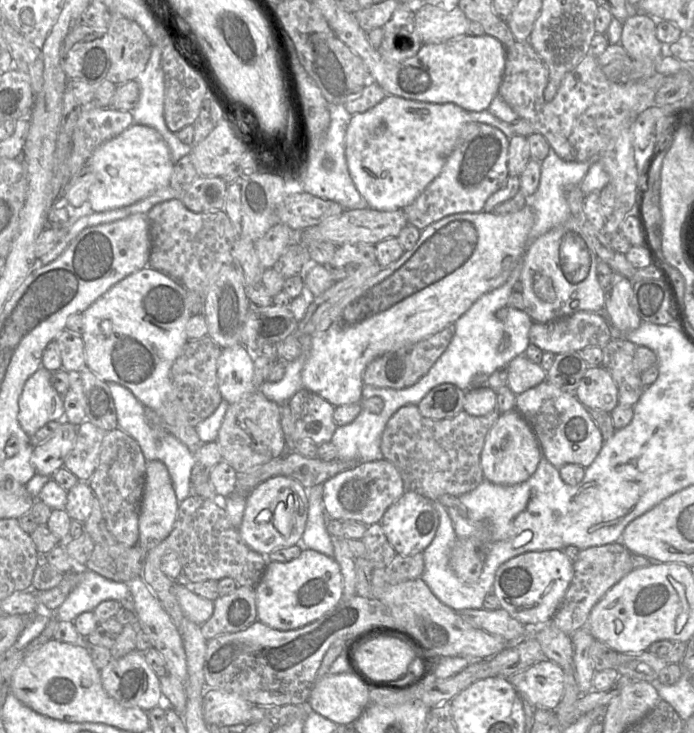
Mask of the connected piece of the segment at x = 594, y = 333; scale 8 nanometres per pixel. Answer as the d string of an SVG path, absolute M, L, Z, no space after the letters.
M578 311L550 322L533 322L531 344L555 355L581 351L585 347L604 347L612 338L612 328L598 312Z

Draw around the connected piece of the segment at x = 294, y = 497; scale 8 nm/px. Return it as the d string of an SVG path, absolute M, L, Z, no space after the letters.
M276 475L261 482L246 495L246 506L238 531L251 549L268 557L276 549L299 544L307 516L307 488L292 477Z

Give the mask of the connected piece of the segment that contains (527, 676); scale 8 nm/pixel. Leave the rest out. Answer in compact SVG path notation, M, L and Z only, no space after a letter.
M545 659L508 678L522 699L535 708L555 710L564 694L564 671Z

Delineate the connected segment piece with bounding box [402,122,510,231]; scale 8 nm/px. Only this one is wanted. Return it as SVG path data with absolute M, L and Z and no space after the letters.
M477 122L465 124L439 175L411 204L402 209L408 225L422 231L446 216L481 212L488 198L509 177L509 141L502 131L488 124Z

